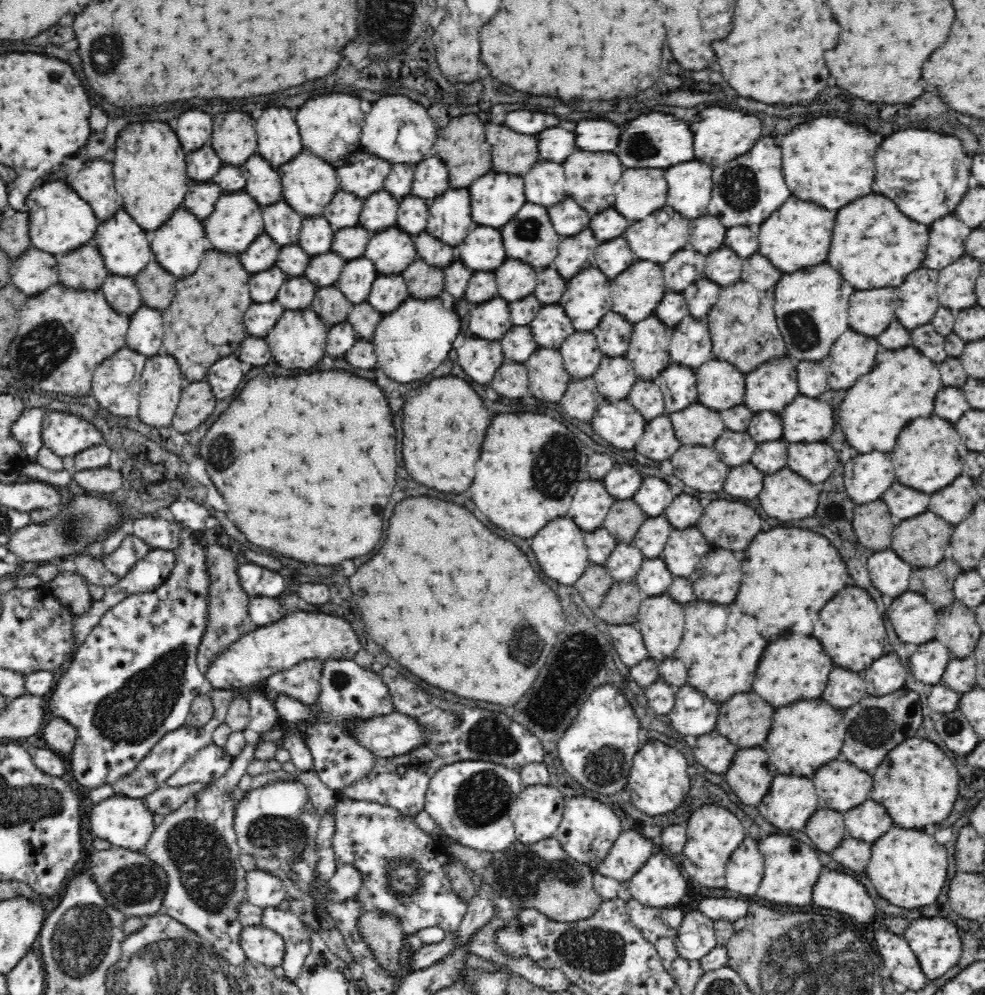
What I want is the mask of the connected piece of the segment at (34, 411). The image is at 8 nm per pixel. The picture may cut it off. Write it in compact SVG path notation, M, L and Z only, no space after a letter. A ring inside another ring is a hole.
M25 408L18 420L12 424L12 434L22 445L26 454L34 461L36 453L44 447L42 422L48 410L44 408Z

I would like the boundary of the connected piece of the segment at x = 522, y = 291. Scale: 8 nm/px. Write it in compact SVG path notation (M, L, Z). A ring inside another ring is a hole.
M506 260L500 268L494 270L500 297L512 302L528 296L536 286L536 270L520 260Z

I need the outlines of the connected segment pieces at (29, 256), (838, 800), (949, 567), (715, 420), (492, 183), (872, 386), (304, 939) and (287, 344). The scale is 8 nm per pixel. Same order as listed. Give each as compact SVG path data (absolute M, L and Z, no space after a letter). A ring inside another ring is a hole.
M30 248L24 254L11 259L9 279L24 294L32 296L58 282L56 268L58 266L52 254L44 254L36 248Z
M832 760L814 774L814 784L822 808L846 812L868 800L872 778L850 762Z
M942 560L934 568L914 568L908 582L910 591L924 595L937 610L955 601L953 584L963 568L954 560Z
M694 403L679 412L668 415L674 432L683 445L712 447L722 434L725 424L719 411L709 409L702 403Z
M488 172L469 186L471 217L478 225L499 229L524 206L524 180L514 174Z
M880 346L880 352L876 356L876 366L872 368L870 374L866 374L864 378L860 378L848 392L846 392L846 398L842 400L842 404L838 406L838 422L844 430L844 436L846 440L862 454L866 452L872 452L872 450L892 450L894 444L896 444L896 438L900 434L900 430L914 418L928 418L934 410L934 398L936 392L942 388L942 382L940 382L940 372L938 372L938 366L922 356L916 348L908 346L908 348L902 348L902 350L884 350Z
M276 907L265 910L261 924L275 930L284 939L286 954L282 967L286 976L295 979L311 951L311 934L306 925L291 911Z
M311 307L306 310L286 310L276 322L276 326L266 336L276 362L284 368L312 368L320 362L327 346L328 325Z

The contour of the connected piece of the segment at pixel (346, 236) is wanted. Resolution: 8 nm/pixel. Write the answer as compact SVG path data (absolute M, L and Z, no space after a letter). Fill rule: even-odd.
M358 225L340 228L334 234L331 250L347 261L363 256L366 244L371 237L371 232Z

